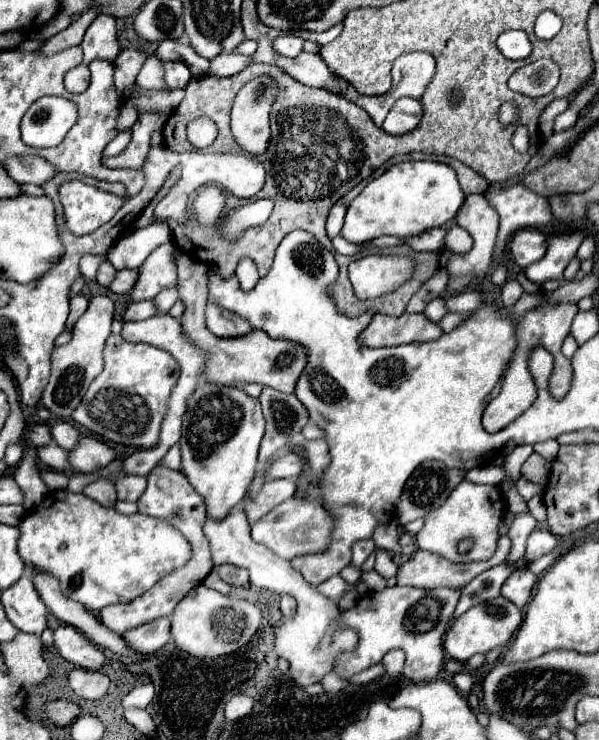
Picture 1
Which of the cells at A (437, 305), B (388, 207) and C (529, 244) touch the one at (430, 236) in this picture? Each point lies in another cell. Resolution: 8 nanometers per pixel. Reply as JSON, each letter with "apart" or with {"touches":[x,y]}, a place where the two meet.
{"A":"apart","B":{"touches":[422,232]},"C":"apart"}

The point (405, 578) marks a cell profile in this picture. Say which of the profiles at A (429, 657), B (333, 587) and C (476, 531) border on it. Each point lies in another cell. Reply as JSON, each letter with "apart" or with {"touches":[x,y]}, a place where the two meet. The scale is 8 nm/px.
{"A":{"touches":[428,589]},"B":"apart","C":{"touches":[458,562]}}

